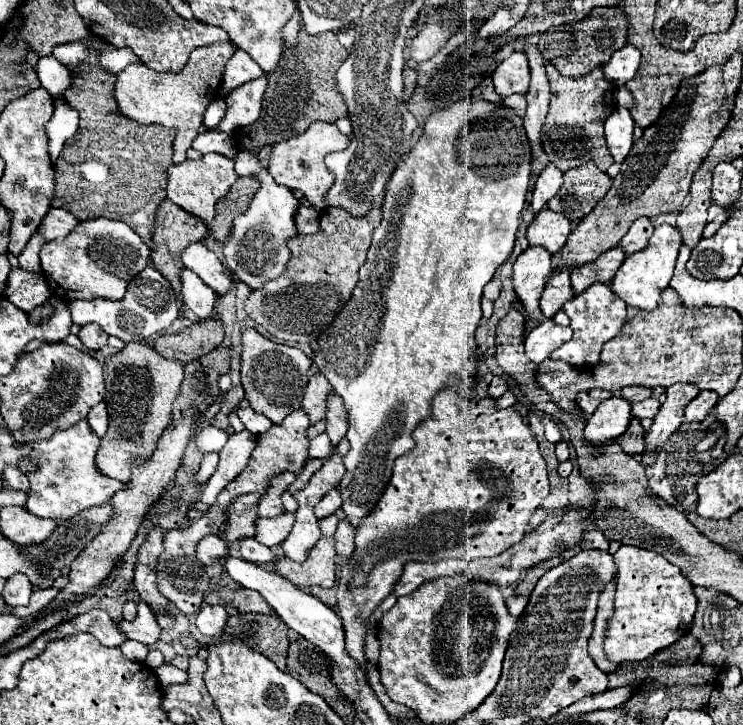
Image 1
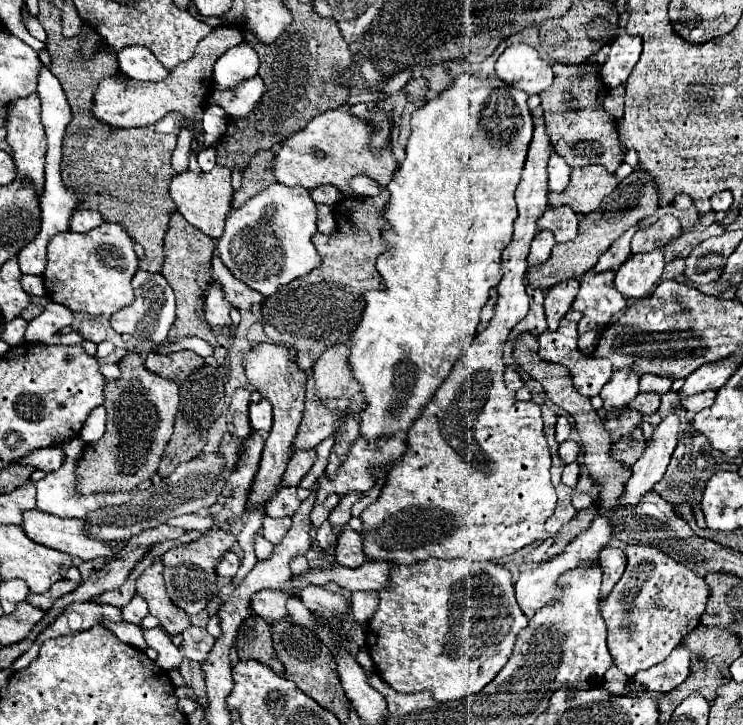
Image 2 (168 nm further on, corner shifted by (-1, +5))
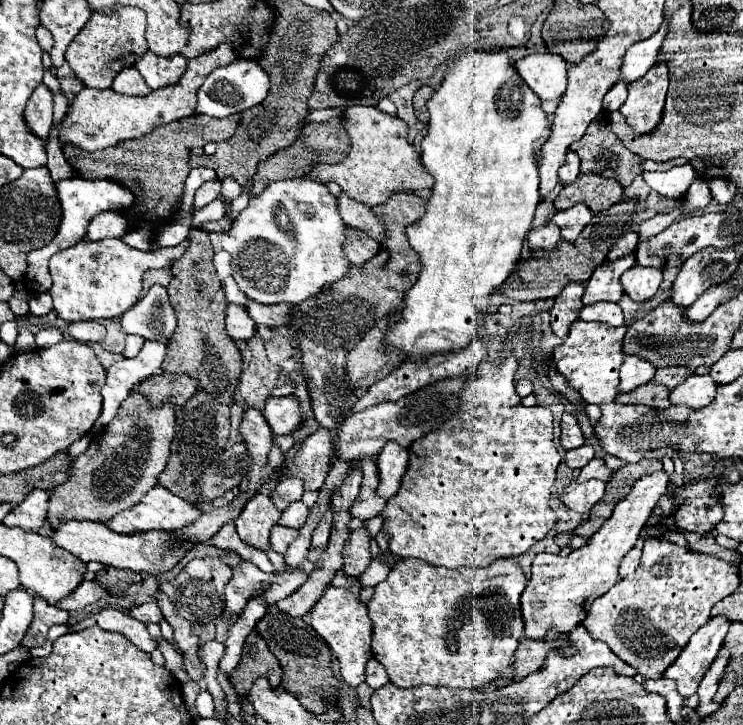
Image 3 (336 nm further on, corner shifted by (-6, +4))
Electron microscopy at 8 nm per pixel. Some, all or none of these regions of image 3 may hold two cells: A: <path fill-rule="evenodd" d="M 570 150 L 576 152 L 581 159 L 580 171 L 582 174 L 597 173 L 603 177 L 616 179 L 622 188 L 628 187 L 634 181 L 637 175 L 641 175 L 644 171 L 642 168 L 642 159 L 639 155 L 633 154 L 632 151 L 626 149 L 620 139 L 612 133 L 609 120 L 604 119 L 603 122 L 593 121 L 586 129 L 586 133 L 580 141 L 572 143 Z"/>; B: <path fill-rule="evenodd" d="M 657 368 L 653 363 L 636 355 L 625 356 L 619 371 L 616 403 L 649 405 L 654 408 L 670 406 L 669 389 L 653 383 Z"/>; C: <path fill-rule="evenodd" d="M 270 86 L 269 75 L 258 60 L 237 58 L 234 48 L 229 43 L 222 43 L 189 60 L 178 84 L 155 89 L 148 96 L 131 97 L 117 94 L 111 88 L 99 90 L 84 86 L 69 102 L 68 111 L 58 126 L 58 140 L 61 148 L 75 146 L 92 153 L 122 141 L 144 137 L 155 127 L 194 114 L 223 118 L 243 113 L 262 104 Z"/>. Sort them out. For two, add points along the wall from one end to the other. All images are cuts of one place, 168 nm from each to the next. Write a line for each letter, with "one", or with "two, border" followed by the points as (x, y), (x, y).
A: one
B: two, border (651, 382), (637, 386), (633, 390), (619, 392)
C: two, border (237, 58), (227, 64), (218, 66), (201, 83), (196, 94), (195, 113)

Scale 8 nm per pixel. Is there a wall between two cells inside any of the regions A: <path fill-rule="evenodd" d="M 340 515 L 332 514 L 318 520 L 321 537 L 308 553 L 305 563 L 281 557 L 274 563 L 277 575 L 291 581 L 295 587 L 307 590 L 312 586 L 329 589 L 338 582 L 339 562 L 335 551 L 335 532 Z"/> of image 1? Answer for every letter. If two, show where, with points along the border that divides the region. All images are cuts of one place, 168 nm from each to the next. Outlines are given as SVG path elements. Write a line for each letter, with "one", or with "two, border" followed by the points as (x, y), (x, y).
A: one

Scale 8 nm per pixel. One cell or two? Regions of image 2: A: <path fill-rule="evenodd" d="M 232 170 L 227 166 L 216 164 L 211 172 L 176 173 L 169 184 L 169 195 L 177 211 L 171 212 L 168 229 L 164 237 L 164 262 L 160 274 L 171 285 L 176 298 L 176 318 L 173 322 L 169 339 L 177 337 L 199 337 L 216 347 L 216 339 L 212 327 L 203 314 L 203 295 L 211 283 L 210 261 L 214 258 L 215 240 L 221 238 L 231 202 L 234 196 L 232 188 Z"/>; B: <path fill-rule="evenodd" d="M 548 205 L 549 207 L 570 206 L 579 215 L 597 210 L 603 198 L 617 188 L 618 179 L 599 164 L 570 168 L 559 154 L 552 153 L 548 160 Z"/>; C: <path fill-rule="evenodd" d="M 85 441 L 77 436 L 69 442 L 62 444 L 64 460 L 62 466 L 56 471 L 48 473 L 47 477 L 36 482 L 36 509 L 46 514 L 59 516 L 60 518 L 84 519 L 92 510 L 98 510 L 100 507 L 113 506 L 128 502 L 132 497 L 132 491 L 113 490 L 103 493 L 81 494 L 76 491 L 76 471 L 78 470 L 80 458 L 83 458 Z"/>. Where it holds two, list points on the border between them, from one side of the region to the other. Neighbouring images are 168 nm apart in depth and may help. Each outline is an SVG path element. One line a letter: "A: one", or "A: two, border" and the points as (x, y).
A: two, border (177, 211), (191, 224), (214, 240)
B: two, border (572, 169), (566, 186), (561, 191), (551, 191), (548, 193)
C: one

